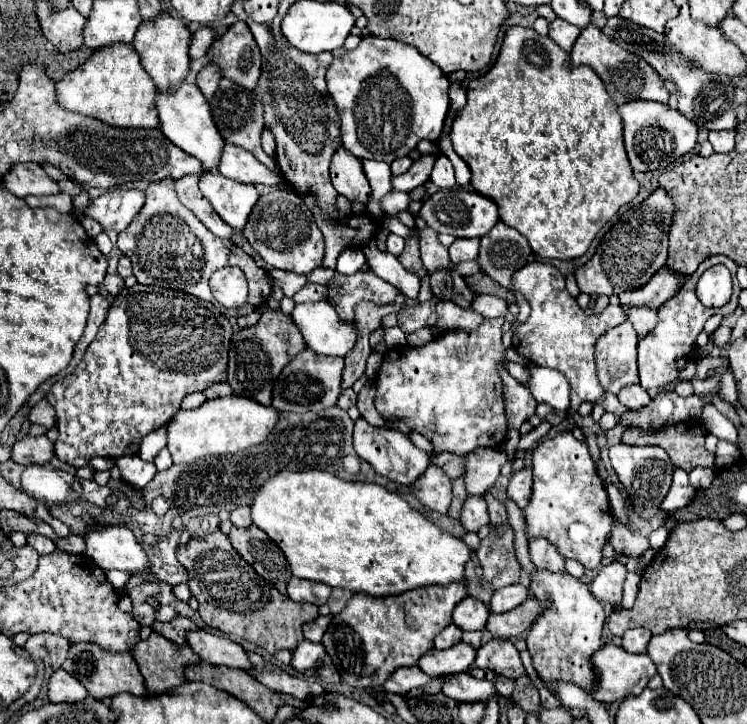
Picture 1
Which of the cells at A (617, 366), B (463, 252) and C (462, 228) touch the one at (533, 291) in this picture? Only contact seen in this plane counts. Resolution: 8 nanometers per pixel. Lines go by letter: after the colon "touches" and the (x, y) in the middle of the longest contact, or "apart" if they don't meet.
A: touches (594, 355)
B: apart
C: apart

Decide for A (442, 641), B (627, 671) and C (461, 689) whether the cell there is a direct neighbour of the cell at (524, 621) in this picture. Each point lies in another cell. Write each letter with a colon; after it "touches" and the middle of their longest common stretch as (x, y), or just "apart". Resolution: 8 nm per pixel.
A: apart
B: apart
C: apart

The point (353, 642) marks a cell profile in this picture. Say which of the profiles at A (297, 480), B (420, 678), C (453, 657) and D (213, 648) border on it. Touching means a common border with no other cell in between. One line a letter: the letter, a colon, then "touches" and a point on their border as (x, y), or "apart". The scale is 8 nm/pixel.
A: touches (407, 590)
B: touches (395, 669)
C: touches (424, 654)
D: apart

